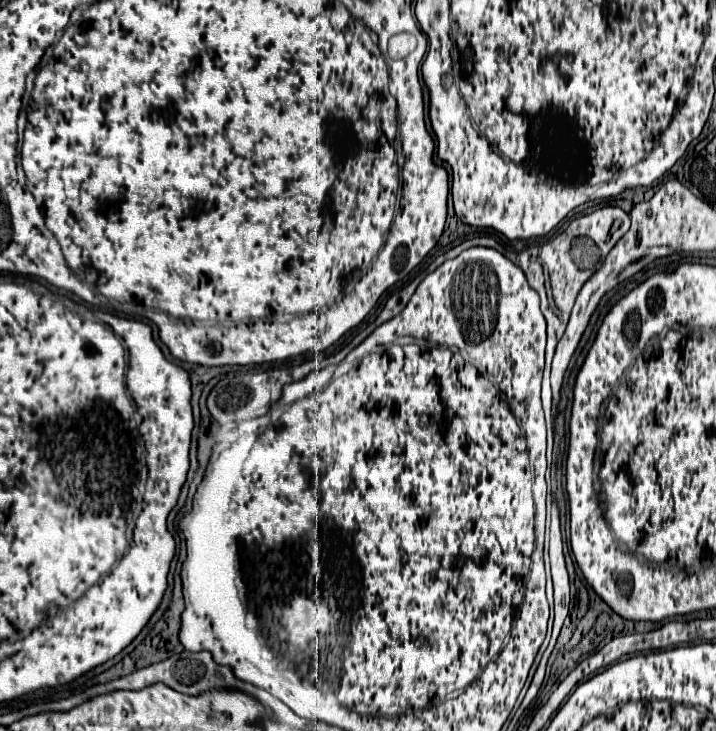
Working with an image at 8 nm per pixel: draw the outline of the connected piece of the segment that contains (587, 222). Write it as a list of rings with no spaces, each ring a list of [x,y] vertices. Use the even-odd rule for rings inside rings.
[[[608,205],[602,209],[597,209],[593,213],[586,214],[585,216],[575,217],[574,221],[568,225],[568,231],[559,233],[553,240],[550,239],[544,245],[540,247],[532,247],[528,253],[522,253],[518,265],[524,265],[524,269],[528,269],[528,273],[536,273],[536,269],[540,271],[542,265],[548,267],[548,277],[550,277],[550,287],[552,287],[552,297],[554,297],[554,305],[550,306],[548,297],[544,292],[544,307],[542,307],[542,313],[546,317],[547,323],[547,344],[545,351],[545,367],[543,371],[542,384],[544,384],[544,416],[547,427],[547,452],[546,459],[548,463],[548,469],[546,472],[546,482],[548,485],[548,495],[546,500],[547,516],[546,516],[546,534],[545,534],[545,546],[544,546],[544,563],[546,572],[546,596],[550,605],[550,618],[548,621],[547,633],[543,644],[541,645],[534,663],[530,668],[526,683],[520,692],[514,710],[516,710],[521,704],[530,684],[539,662],[542,658],[544,651],[546,650],[549,641],[551,639],[552,627],[554,621],[554,604],[553,604],[553,582],[550,571],[550,560],[549,560],[549,528],[550,528],[550,511],[551,511],[551,467],[553,463],[553,428],[552,428],[552,389],[550,384],[550,373],[551,363],[556,349],[556,343],[558,339],[562,337],[564,329],[566,329],[566,323],[568,323],[568,317],[570,317],[570,311],[572,311],[572,305],[576,301],[576,295],[580,291],[580,287],[584,285],[584,281],[588,281],[588,277],[598,269],[600,261],[603,261],[606,255],[611,251],[612,247],[616,245],[616,241],[628,231],[630,228],[630,217],[627,212],[615,205]],[[538,263],[538,265],[536,265]],[[578,265],[578,267],[576,267]],[[592,267],[592,271],[590,271]]]

